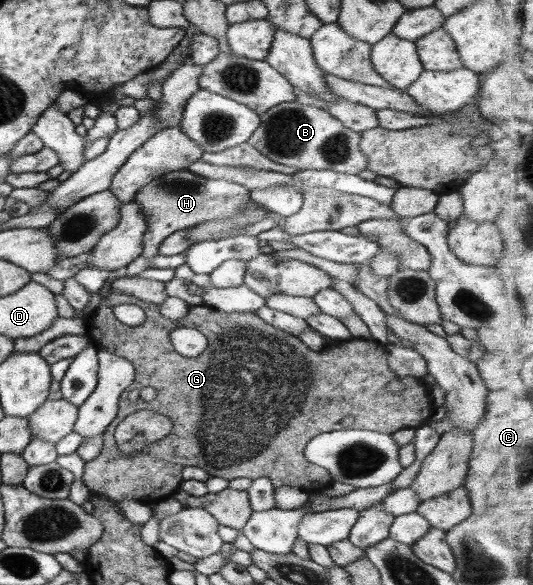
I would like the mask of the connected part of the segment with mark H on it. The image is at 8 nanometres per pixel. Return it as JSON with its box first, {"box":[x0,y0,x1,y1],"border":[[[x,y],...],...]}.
{"box":[134,170,249,257],"border":[[[186,170],[172,171],[164,176],[152,180],[150,184],[138,192],[134,203],[140,205],[145,213],[146,232],[143,236],[144,257],[156,257],[164,239],[172,233],[194,228],[194,226],[212,222],[214,220],[232,220],[244,204],[248,204],[249,191],[242,185],[224,181],[210,180],[200,177]]]}

